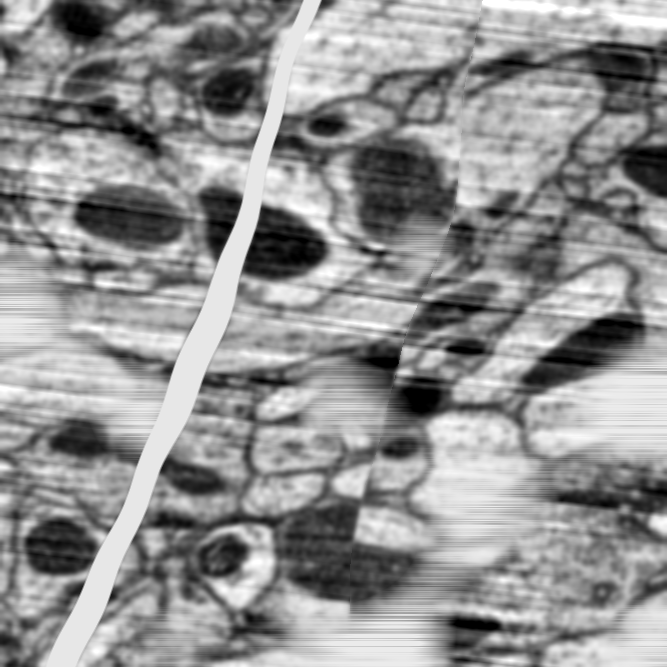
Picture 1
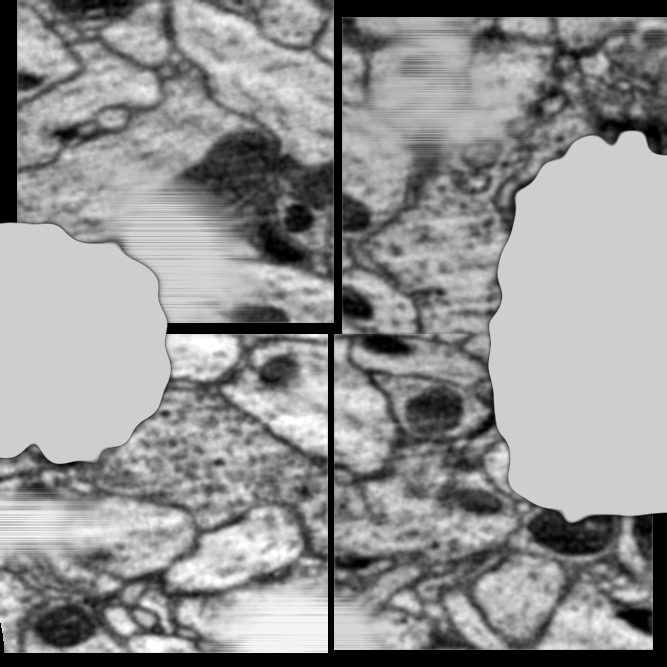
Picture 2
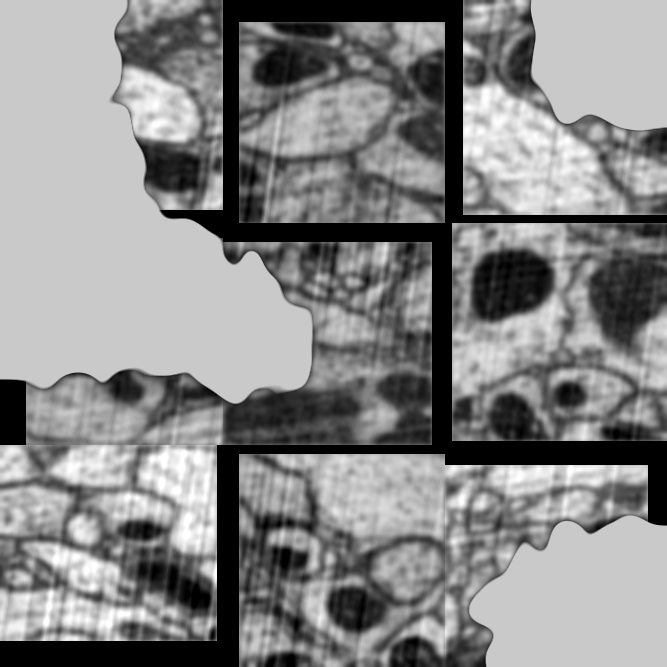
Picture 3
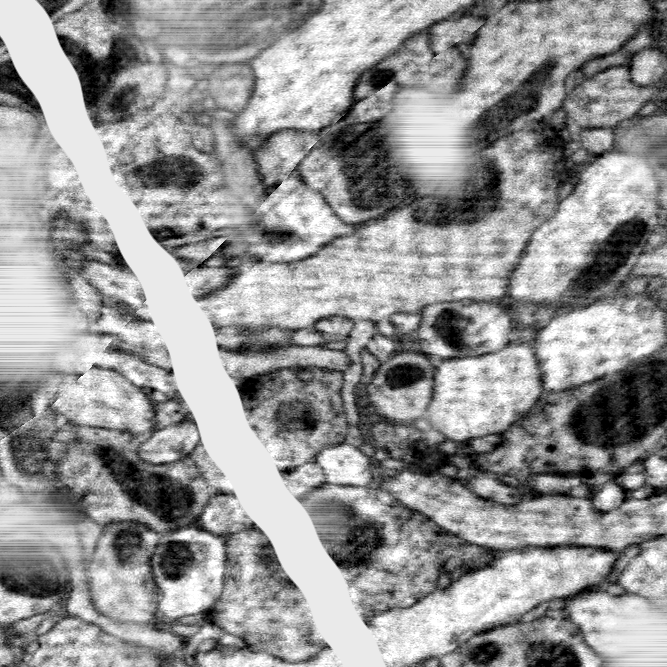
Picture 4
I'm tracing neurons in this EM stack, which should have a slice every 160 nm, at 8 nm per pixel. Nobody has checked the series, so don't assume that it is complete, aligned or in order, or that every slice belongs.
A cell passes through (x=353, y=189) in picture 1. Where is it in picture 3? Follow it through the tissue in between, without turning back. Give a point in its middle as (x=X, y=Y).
(x=638, y=315)

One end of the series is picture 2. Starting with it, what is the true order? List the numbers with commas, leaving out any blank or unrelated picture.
2, 3, 1, 4

